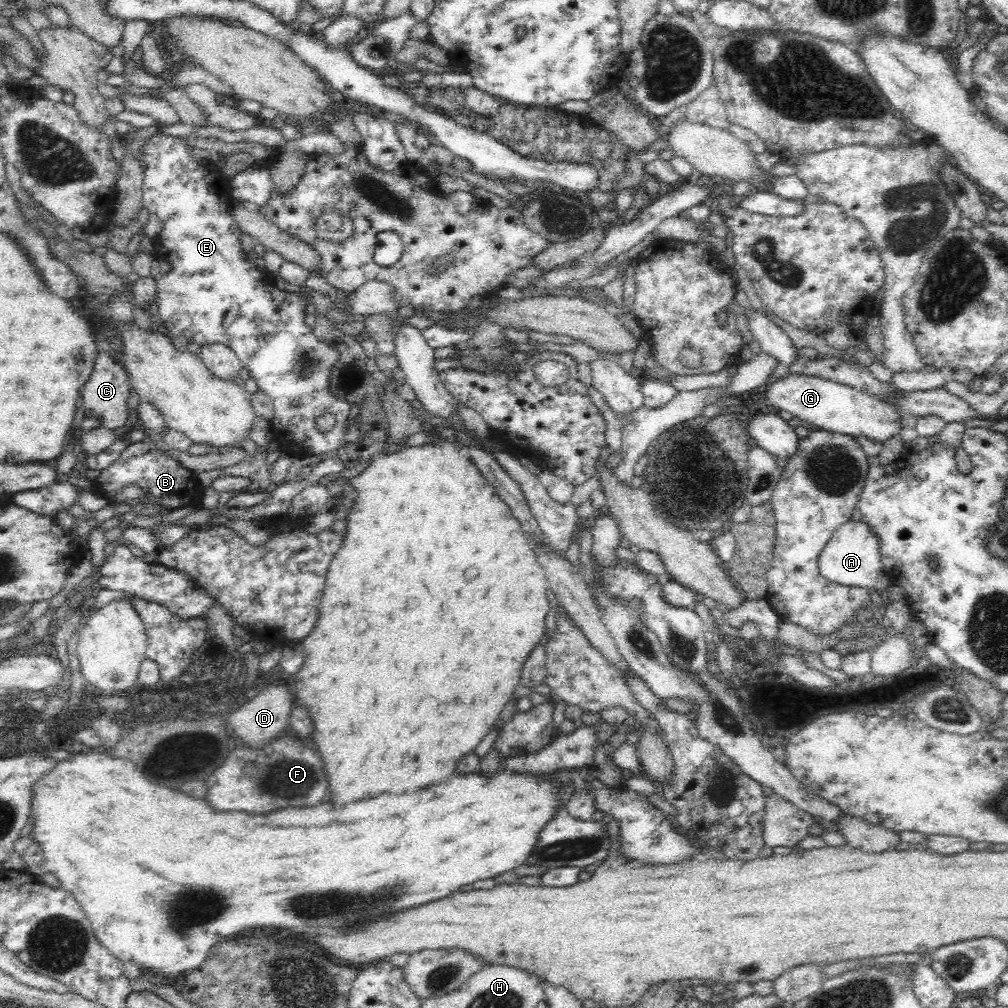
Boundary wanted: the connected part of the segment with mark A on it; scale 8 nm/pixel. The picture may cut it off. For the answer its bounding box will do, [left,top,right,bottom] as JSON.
[818,519,889,592]

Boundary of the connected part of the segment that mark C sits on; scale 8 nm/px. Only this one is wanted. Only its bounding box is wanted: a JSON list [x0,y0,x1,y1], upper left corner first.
[79,348,131,431]

